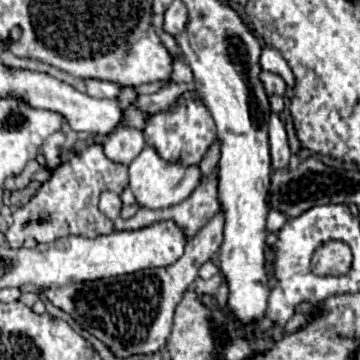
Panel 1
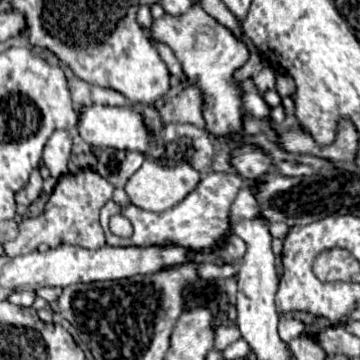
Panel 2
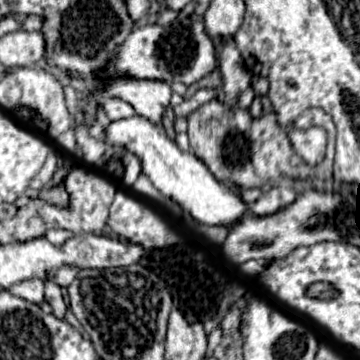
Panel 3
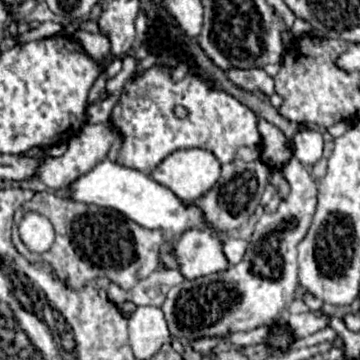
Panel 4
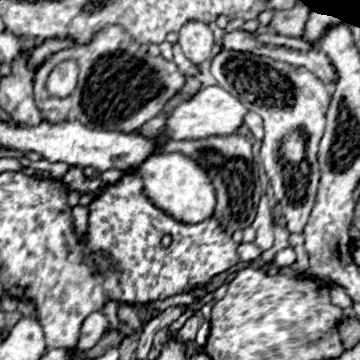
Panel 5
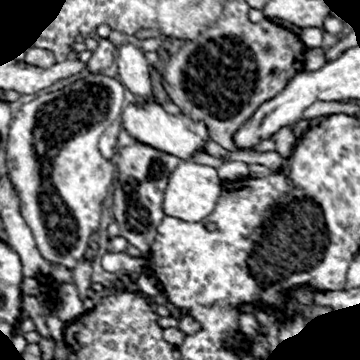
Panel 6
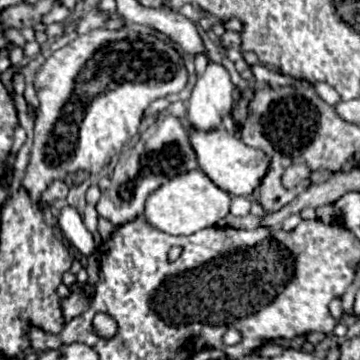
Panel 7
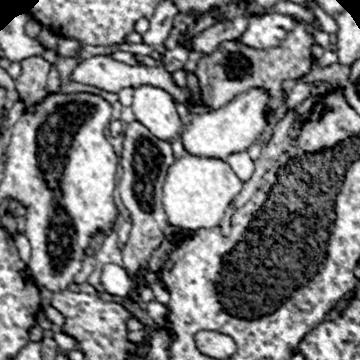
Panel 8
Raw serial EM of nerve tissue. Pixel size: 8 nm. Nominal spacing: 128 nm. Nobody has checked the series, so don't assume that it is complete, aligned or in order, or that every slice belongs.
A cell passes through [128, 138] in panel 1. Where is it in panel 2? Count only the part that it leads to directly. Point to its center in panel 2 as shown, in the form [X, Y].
[118, 166]

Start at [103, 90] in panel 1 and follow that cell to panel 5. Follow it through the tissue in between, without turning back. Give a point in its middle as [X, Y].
[253, 122]

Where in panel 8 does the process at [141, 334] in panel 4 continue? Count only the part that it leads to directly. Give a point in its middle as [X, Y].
[153, 106]

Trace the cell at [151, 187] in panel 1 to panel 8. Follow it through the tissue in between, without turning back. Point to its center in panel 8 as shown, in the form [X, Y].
[198, 190]

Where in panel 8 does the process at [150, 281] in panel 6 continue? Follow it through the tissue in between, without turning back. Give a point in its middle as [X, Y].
[116, 281]

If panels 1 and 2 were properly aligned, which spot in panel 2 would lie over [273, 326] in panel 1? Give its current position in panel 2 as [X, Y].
[279, 319]

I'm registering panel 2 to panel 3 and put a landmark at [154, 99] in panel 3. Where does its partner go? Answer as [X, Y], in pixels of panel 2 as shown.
[154, 94]

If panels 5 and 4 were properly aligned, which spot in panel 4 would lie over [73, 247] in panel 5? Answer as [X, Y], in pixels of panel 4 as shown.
[101, 81]

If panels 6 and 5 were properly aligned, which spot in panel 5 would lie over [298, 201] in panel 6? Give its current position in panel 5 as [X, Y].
[76, 226]

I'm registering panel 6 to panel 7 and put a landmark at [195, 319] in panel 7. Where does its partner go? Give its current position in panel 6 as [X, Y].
[290, 282]

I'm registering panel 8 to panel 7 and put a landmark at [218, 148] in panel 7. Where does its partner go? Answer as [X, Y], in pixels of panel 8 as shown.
[182, 128]

